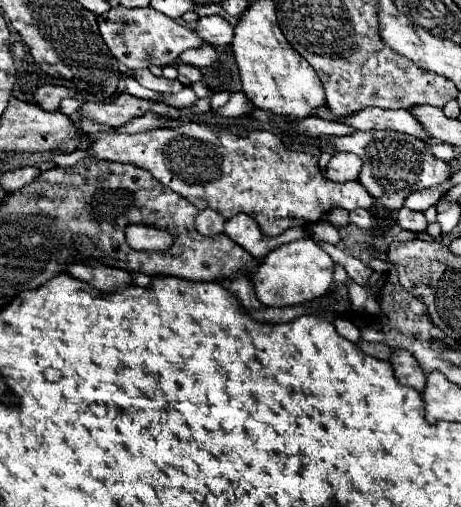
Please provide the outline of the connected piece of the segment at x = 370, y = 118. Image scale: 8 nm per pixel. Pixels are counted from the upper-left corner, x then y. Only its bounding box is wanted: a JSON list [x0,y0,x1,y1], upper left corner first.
[341,108,429,140]

